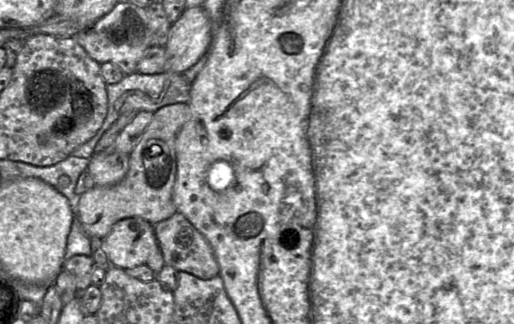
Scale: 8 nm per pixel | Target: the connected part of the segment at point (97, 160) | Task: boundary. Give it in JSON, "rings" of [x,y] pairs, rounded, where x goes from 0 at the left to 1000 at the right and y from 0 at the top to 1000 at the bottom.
{"rings":[[[228,466],[183,472],[169,522],[185,574],[214,574],[237,559],[251,525],[251,491],[253,478]]]}

